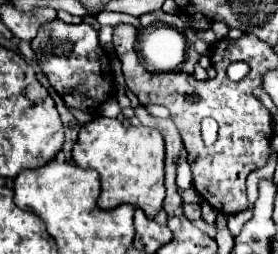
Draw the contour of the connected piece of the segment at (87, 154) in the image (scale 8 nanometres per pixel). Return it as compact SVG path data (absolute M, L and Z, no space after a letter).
M102 118L82 126L72 150L72 158L80 168L92 168L100 174L102 194L98 206L104 210L118 204L132 204L144 210L152 220L160 210L166 196L164 188L164 138L158 130L146 126L124 128L116 118Z

